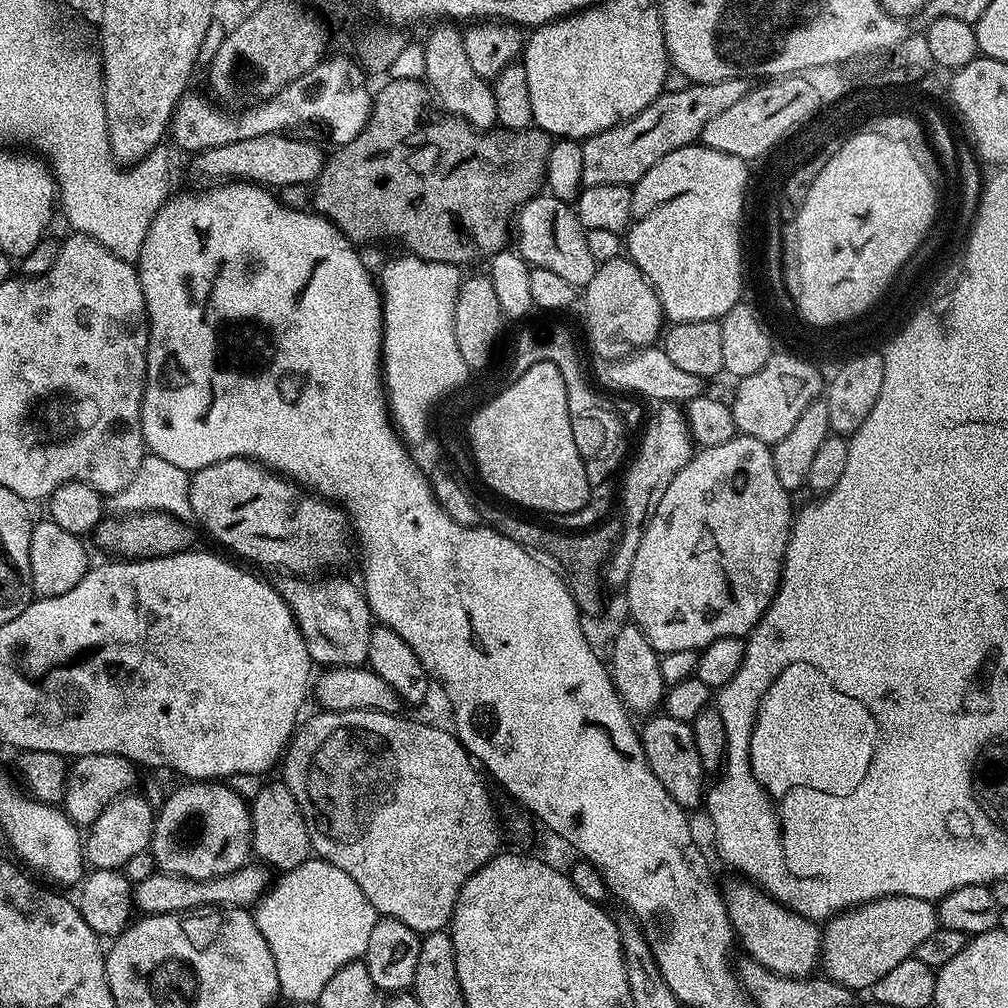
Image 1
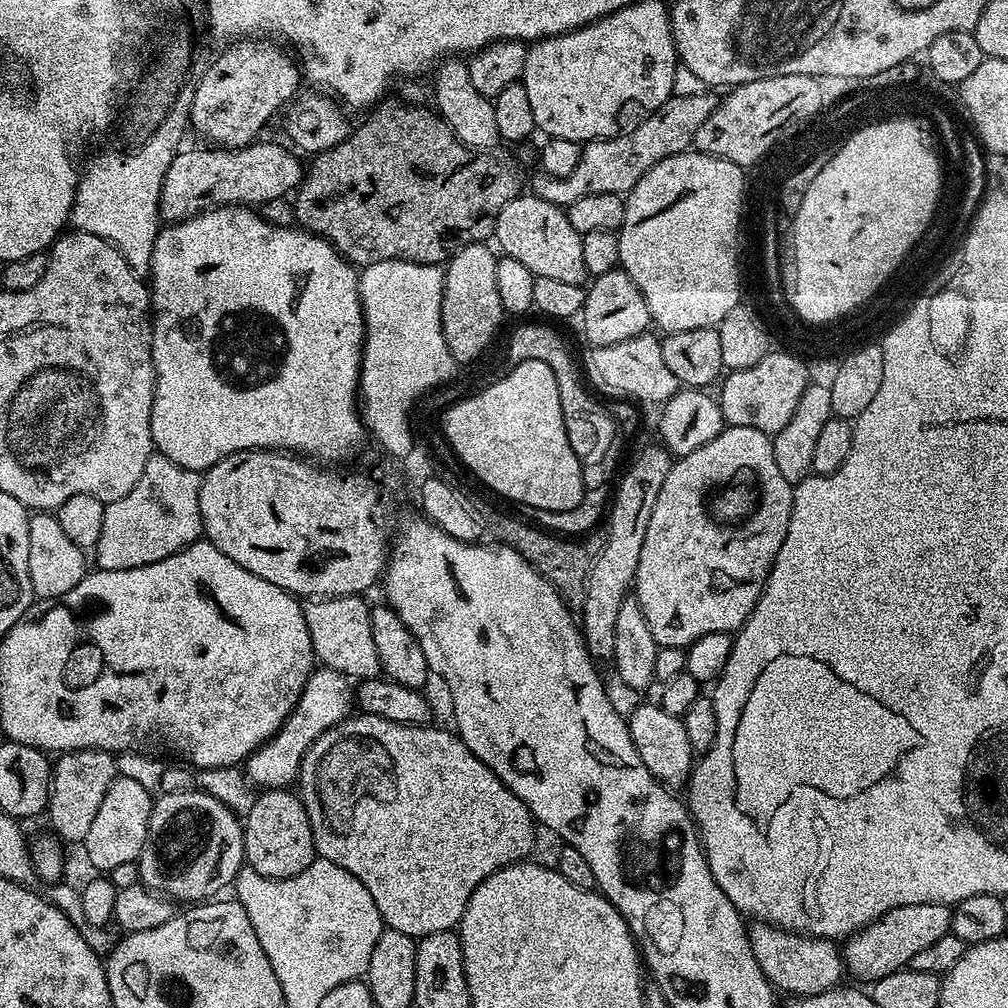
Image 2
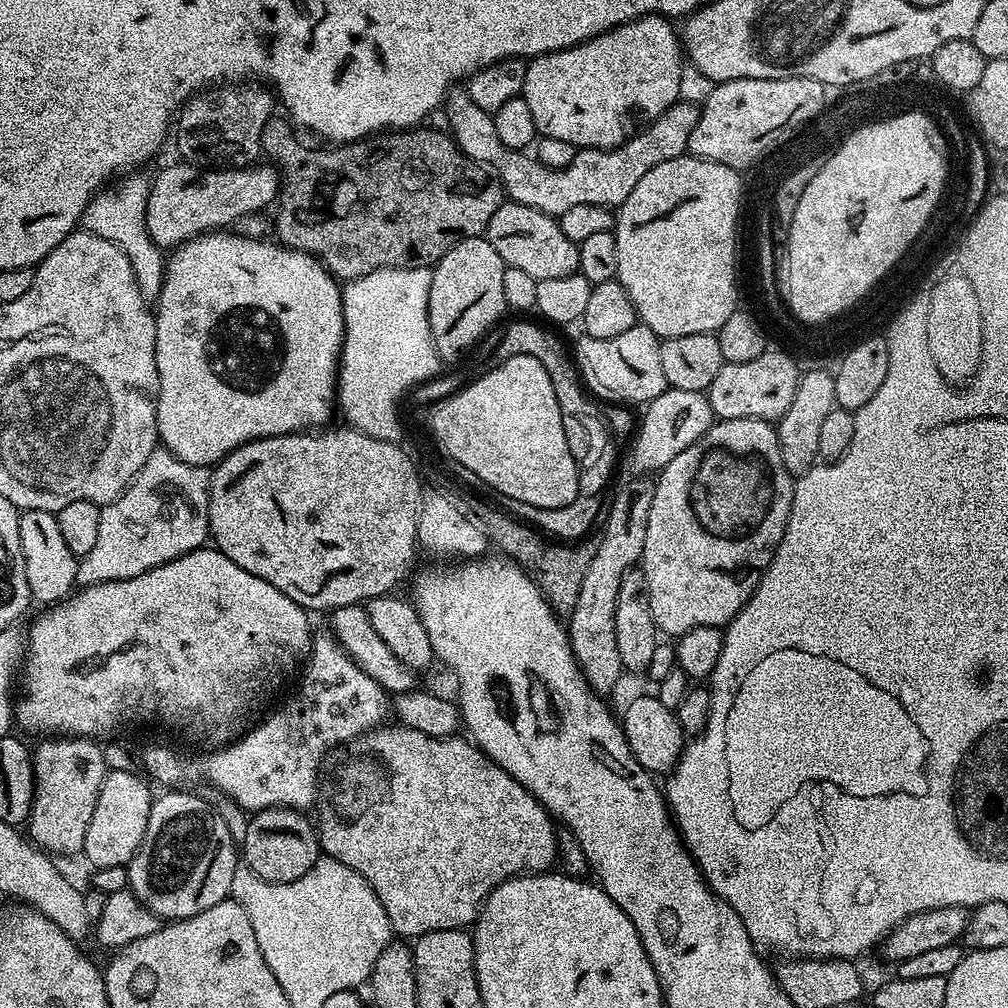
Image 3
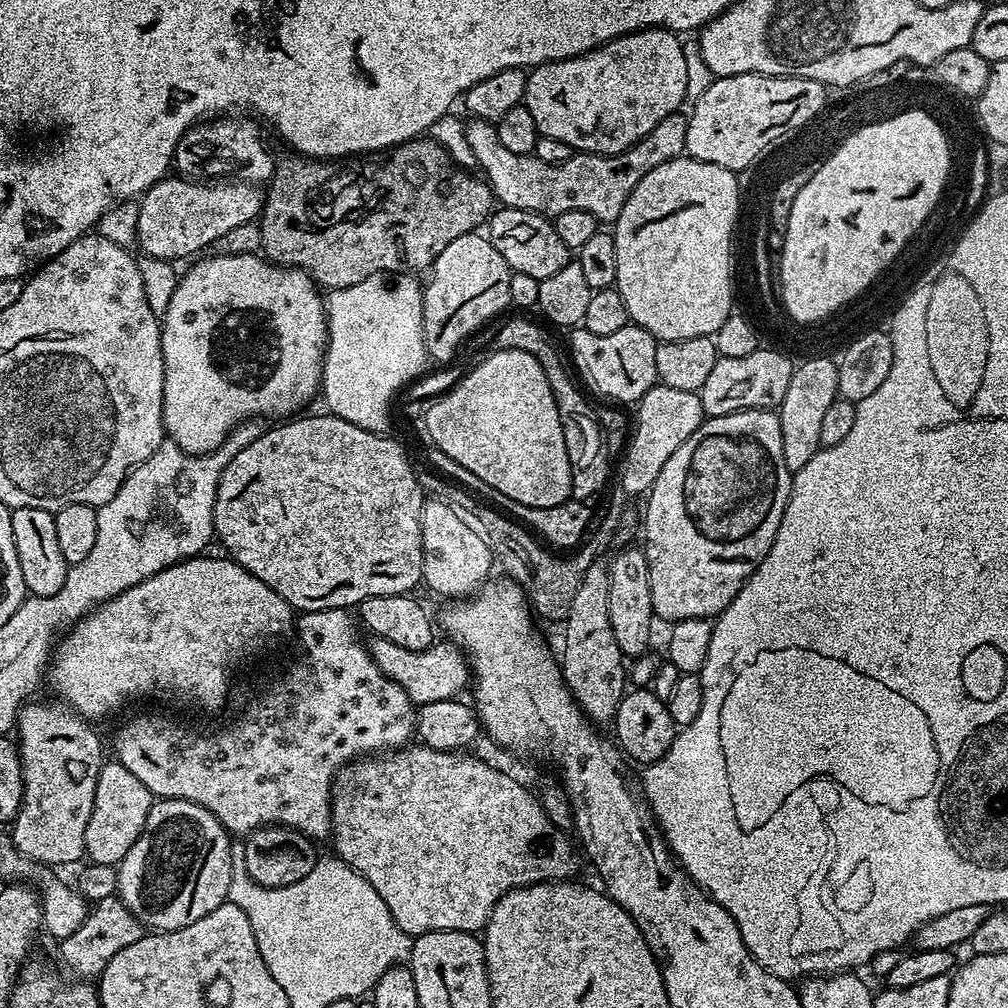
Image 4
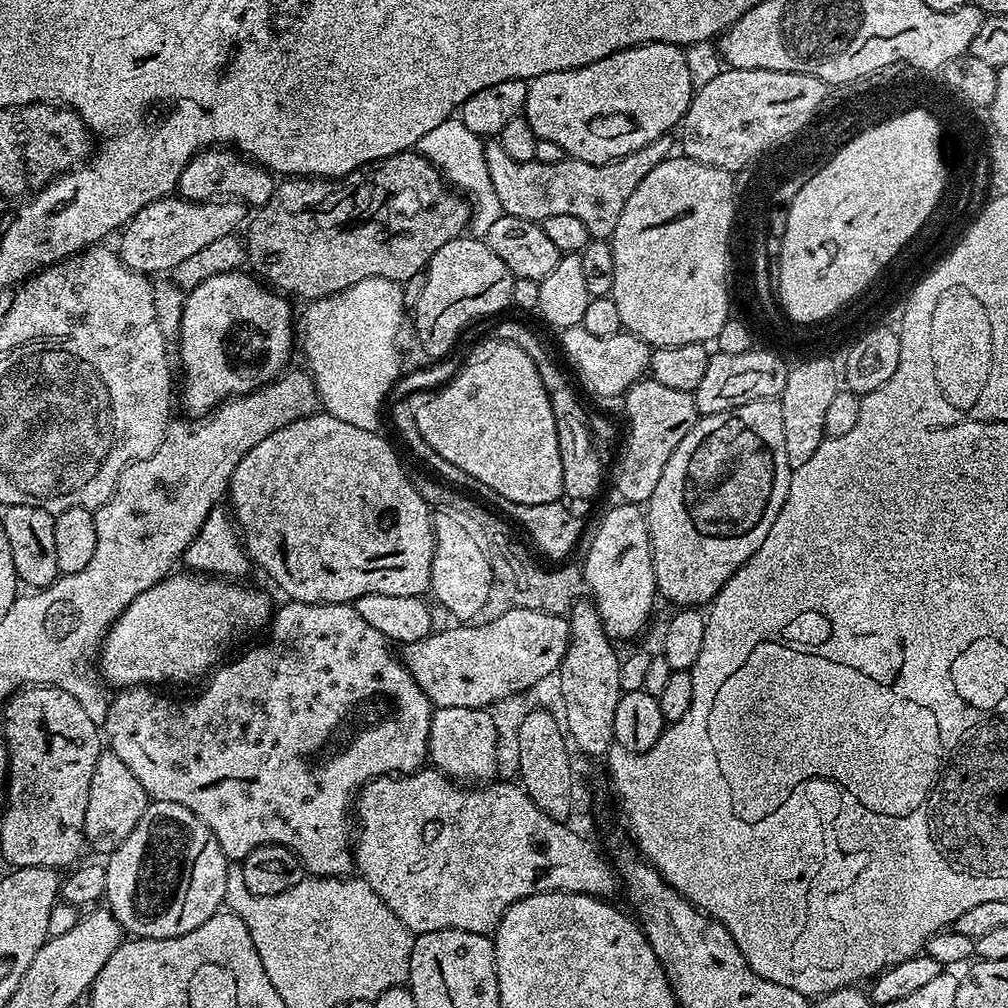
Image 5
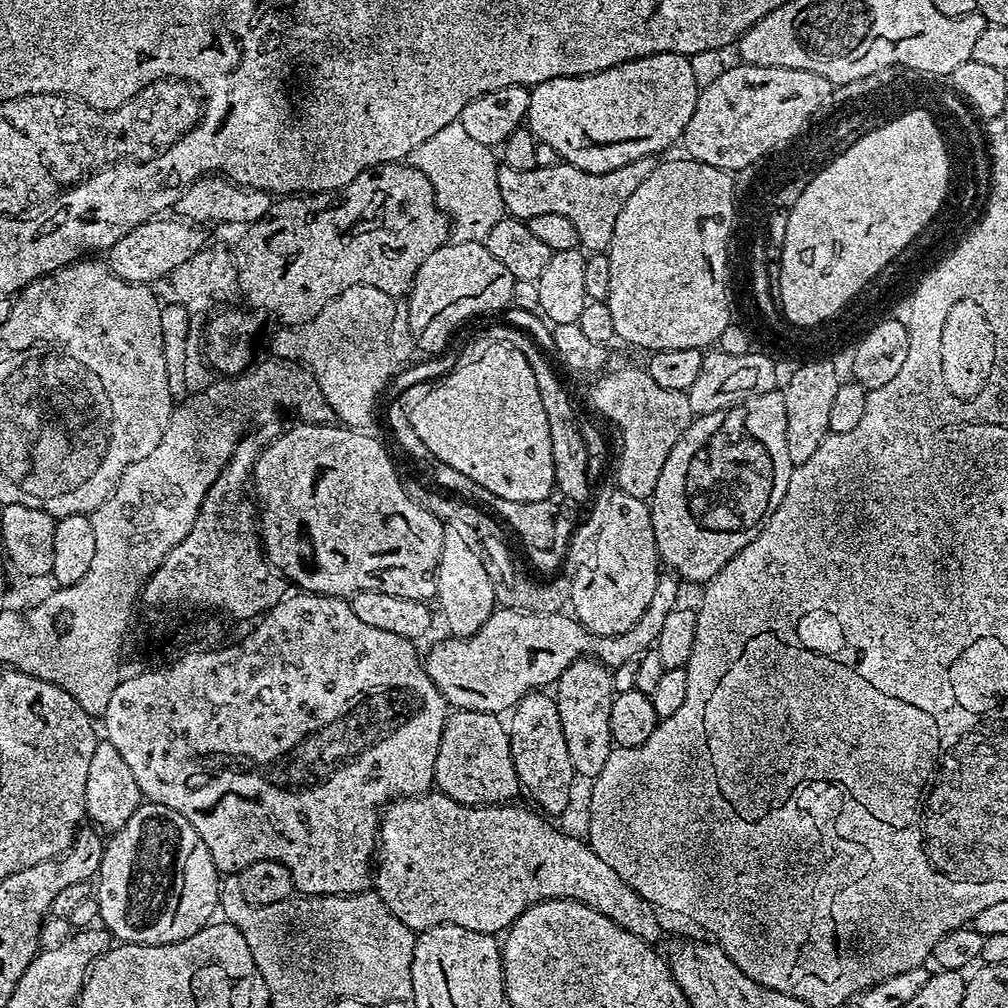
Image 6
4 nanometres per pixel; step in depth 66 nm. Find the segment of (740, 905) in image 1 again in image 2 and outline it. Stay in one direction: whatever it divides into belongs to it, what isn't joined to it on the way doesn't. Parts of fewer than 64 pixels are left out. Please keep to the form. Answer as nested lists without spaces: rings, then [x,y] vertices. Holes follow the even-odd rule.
[[[756,922],[748,928],[748,941],[762,974],[777,993],[789,992],[792,998],[822,994],[845,979],[846,969],[841,949],[831,940],[799,932],[788,932],[774,924]]]

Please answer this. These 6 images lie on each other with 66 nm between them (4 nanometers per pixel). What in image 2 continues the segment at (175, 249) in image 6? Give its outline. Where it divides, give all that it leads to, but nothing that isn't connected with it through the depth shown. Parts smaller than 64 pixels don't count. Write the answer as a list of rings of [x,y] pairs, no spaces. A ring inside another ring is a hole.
[[[253,142],[244,148],[203,146],[204,148],[192,148],[189,152],[187,150],[177,152],[162,182],[159,219],[164,222],[186,220],[189,216],[199,216],[200,213],[207,212],[209,208],[221,206],[261,206],[271,199],[282,199],[295,193],[306,171],[305,165],[303,163],[300,165],[301,157],[291,147],[288,149],[280,144],[260,143]]]

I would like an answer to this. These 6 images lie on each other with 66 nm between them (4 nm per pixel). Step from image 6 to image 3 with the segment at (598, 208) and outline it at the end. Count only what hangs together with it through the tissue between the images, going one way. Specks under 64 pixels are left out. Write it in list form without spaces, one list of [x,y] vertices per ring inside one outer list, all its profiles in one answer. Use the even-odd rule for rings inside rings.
[[[449,91],[446,97],[447,131],[460,151],[474,163],[491,169],[511,203],[530,206],[557,218],[573,206],[619,209],[626,198],[630,198],[630,190],[634,190],[638,181],[645,174],[650,174],[658,162],[670,162],[670,158],[678,158],[688,152],[690,134],[694,134],[694,126],[700,117],[700,109],[695,103],[677,102],[617,148],[582,148],[577,150],[569,165],[551,168],[543,165],[535,155],[502,146],[502,142],[498,142],[498,134],[494,134],[492,113],[482,110],[482,106],[474,106],[467,91],[456,91]]]

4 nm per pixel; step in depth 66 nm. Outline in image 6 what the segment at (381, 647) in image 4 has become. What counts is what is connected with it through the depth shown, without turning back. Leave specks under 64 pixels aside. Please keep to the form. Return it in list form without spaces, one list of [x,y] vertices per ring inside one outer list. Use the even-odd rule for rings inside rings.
[[[660,575],[654,590],[654,598],[650,598],[650,606],[646,606],[642,618],[638,618],[638,622],[630,626],[626,634],[617,636],[596,636],[593,632],[587,632],[575,615],[567,611],[538,614],[500,606],[490,614],[490,618],[486,618],[484,625],[473,636],[452,636],[441,644],[434,645],[429,650],[428,656],[426,652],[423,657],[424,669],[444,695],[445,702],[453,709],[461,712],[504,714],[515,708],[516,703],[527,692],[544,690],[555,685],[562,670],[566,670],[566,666],[570,666],[576,660],[585,658],[600,660],[606,667],[615,670],[618,666],[622,666],[622,662],[639,661],[640,657],[653,651],[658,642],[658,633],[662,631],[662,625],[666,623],[670,610],[674,610],[681,603],[680,587],[682,587],[681,581],[675,575]]]

